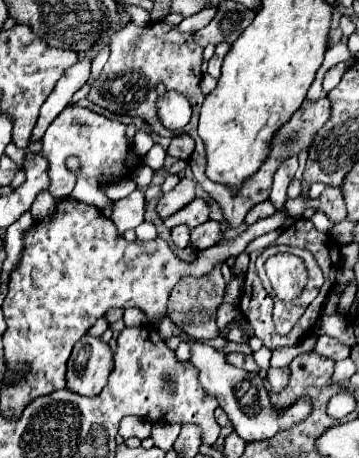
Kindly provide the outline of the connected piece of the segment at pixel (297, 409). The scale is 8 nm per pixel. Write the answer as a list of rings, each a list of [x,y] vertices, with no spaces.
[[[191,342],[189,346],[193,350],[191,362],[199,370],[199,382],[203,384],[205,392],[219,402],[219,406],[229,416],[229,420],[233,424],[233,430],[245,442],[269,440],[279,430],[289,430],[289,426],[295,426],[295,424],[303,422],[311,414],[311,400],[305,398],[305,396],[299,398],[297,402],[293,402],[293,406],[287,406],[283,410],[275,410],[271,406],[267,388],[263,386],[263,380],[261,380],[261,376],[257,372],[247,372],[247,370],[241,370],[241,368],[235,368],[235,366],[227,364],[225,354],[221,354],[219,350],[215,350],[215,348],[207,346],[207,344]]]

